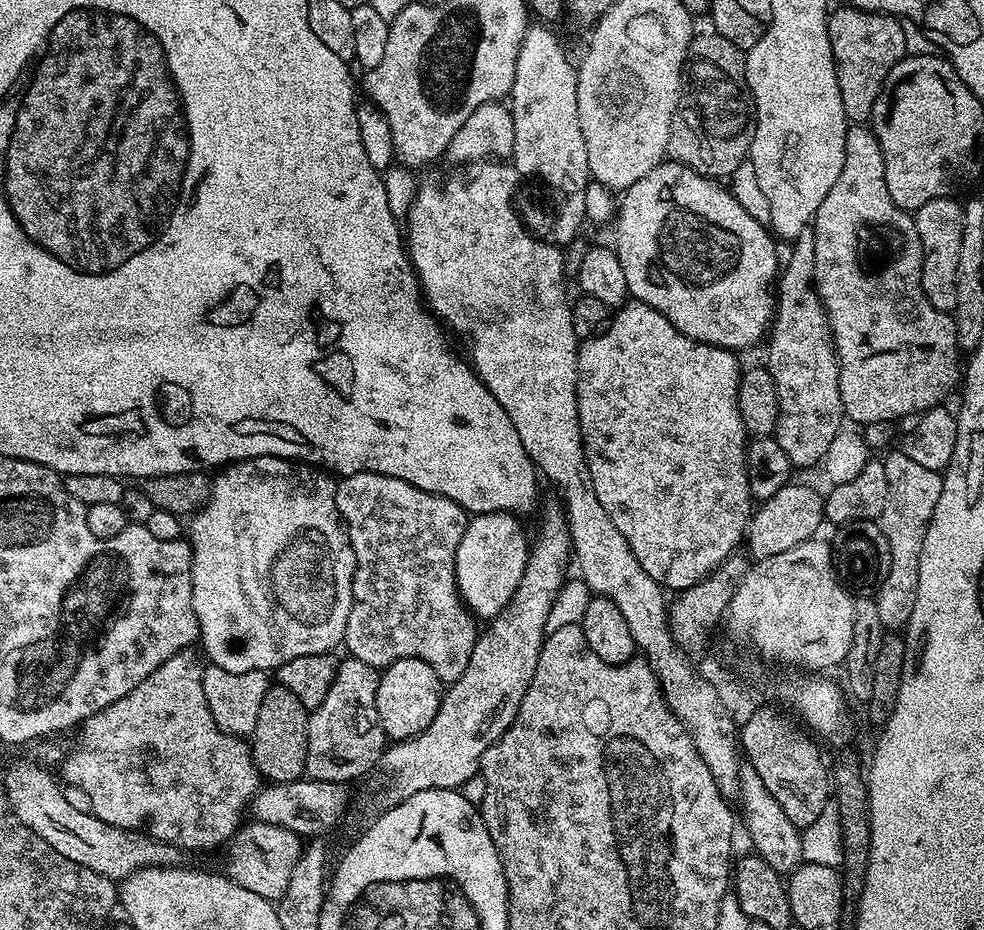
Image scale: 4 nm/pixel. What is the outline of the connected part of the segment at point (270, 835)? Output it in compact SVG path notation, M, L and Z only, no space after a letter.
M251 823L241 826L226 845L228 851L226 874L238 886L246 886L246 890L254 890L254 894L275 902L286 890L286 882L290 882L290 870L294 870L294 862L298 862L302 840L296 833L282 826Z

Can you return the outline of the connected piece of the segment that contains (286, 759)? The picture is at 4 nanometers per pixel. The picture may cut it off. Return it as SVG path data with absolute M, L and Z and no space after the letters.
M269 687L266 698L262 698L262 707L258 709L258 726L254 726L250 737L254 766L265 781L281 784L294 782L305 775L309 715L309 709L304 708L290 690Z

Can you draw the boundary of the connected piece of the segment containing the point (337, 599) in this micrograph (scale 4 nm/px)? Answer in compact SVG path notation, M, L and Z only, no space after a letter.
M255 456L253 460L238 460L221 467L211 477L208 501L191 517L192 528L190 524L186 532L186 539L192 546L192 601L200 627L199 643L204 644L203 655L205 657L208 655L207 659L211 663L222 666L222 670L230 670L234 674L246 674L246 670L268 672L290 662L290 658L302 658L306 654L331 653L336 650L332 648L341 647L346 634L346 622L350 618L356 559L348 530L344 526L344 521L340 519L340 511L336 505L336 486L337 481L327 471L317 470L303 462L284 460L280 456Z

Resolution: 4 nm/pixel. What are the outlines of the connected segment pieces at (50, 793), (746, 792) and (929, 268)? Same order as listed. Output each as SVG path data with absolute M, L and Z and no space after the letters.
M28 760L14 765L8 772L8 804L12 807L11 815L30 830L34 830L38 838L54 846L54 850L58 850L62 858L70 858L70 862L78 862L78 866L86 866L86 870L94 870L94 874L102 874L117 882L122 882L131 872L142 871L144 868L167 868L181 863L181 849L173 844L156 840L143 830L110 826L97 816L93 816L91 812L74 810L74 806L66 802L66 794L61 781L55 775L53 776L42 765L31 764Z
M743 765L739 774L740 794L742 802L742 822L750 834L751 848L758 856L762 857L768 866L781 876L791 875L794 869L803 863L801 831L796 828L790 818L783 813L782 806L770 794L759 778L758 772L753 767Z
M945 198L926 202L926 206L916 209L914 219L918 226L918 238L922 238L924 265L922 266L922 290L938 310L955 313L958 302L958 253L962 247L962 226L964 210L961 201Z

